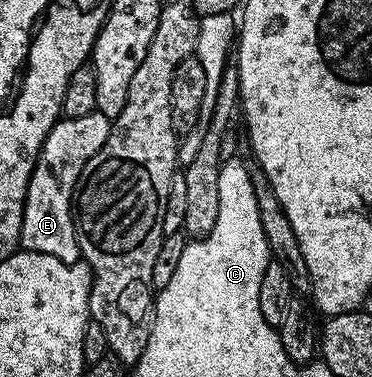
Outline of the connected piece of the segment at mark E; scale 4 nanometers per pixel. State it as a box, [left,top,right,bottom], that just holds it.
[20,109,112,262]

